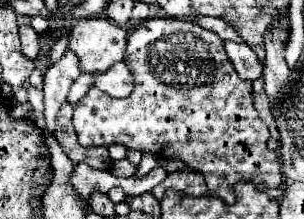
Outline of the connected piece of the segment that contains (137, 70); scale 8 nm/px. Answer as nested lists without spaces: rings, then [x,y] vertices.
[[[152,18],[152,22],[146,20],[128,36],[124,62],[134,76],[134,92],[128,98],[110,98],[108,94],[90,88],[74,106],[74,130],[82,146],[110,146],[118,142],[126,148],[152,152],[156,158],[178,158],[192,170],[204,174],[210,194],[226,202],[234,202],[232,188],[236,182],[254,182],[258,190],[278,188],[282,184],[282,162],[278,160],[278,154],[266,146],[270,134],[268,126],[252,106],[252,84],[236,74],[218,34],[204,30],[194,22]]]

